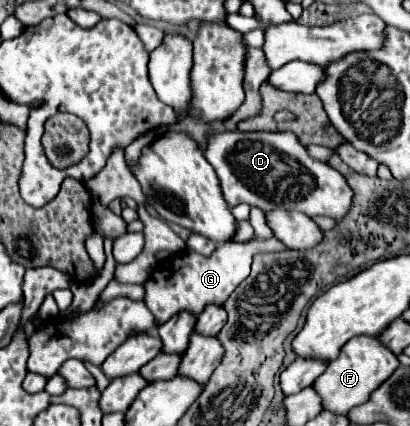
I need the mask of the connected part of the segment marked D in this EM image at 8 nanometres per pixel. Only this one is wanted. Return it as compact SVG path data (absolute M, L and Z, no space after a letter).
M214 132L208 134L204 156L214 166L230 208L246 202L264 212L284 208L342 220L352 204L352 188L344 176L326 162L314 160L290 132Z

